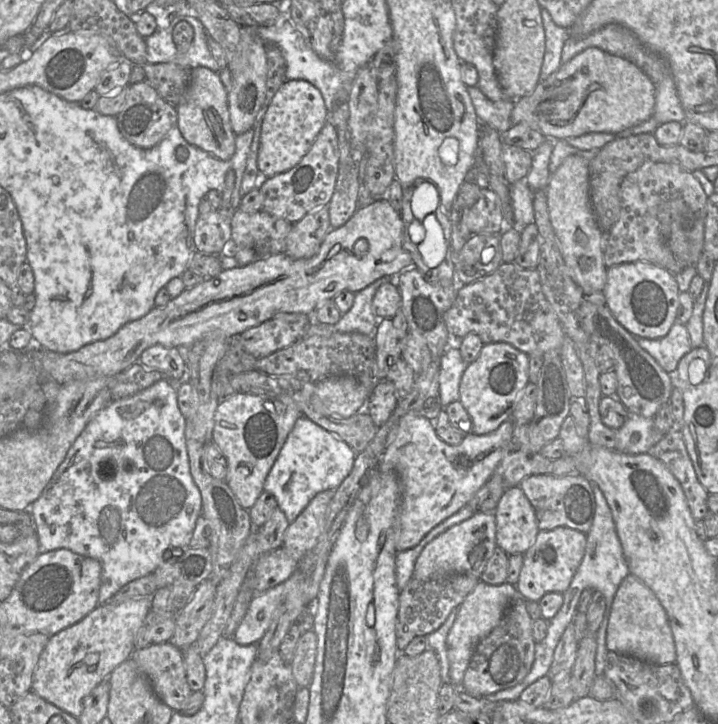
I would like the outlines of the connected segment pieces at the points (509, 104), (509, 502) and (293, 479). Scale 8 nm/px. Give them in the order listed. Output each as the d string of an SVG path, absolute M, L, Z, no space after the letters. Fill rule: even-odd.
M468 86L468 93L481 124L488 124L500 133L508 131L513 126L511 113L515 101L491 101L477 86Z
M519 486L503 493L494 511L496 546L508 556L523 555L539 532L535 511Z
M301 416L290 431L280 453L264 482L263 489L271 493L278 508L285 514L289 524L305 509L313 497L325 490L335 490L350 474L357 453L342 439L332 435L310 419Z

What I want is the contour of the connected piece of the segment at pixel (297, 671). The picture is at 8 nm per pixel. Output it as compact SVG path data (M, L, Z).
M309 630L299 638L290 662L292 674L299 687L309 688L314 675L316 657L317 635L314 630Z

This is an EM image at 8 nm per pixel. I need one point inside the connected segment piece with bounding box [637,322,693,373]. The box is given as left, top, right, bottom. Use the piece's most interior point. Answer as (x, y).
(667, 351)

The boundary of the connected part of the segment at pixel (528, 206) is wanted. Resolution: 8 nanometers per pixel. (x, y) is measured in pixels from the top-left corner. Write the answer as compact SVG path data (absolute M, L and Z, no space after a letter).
M526 177L509 186L513 224L512 227L504 226L504 231L511 228L522 230L534 223L533 194L528 187Z

